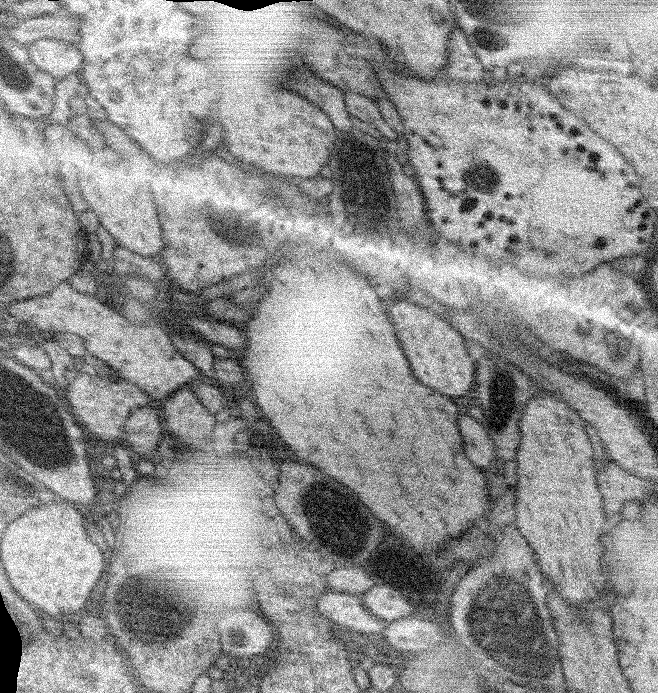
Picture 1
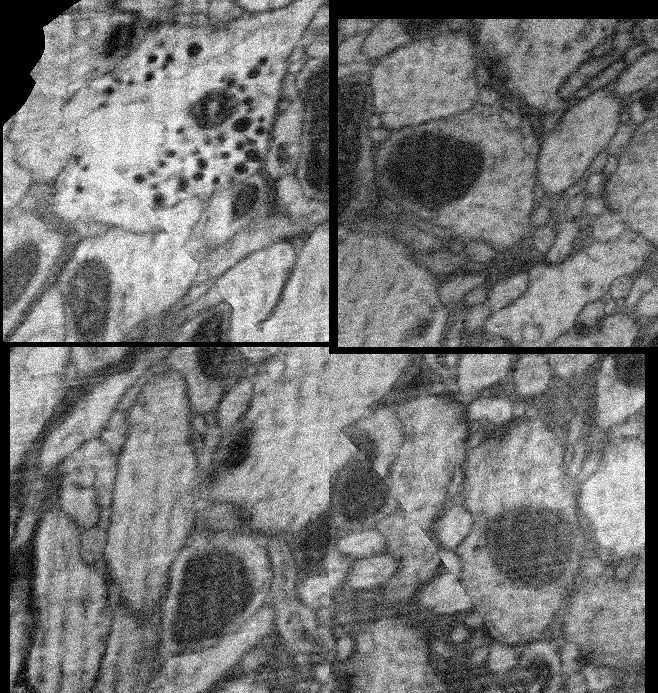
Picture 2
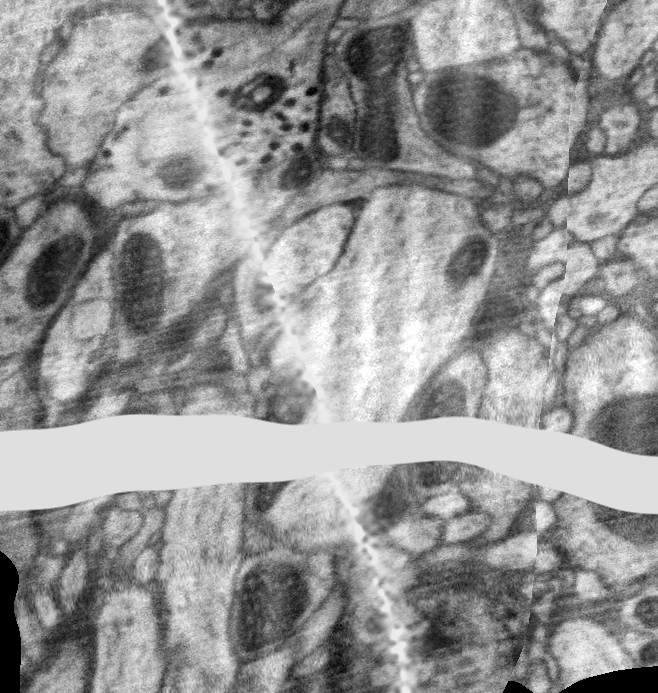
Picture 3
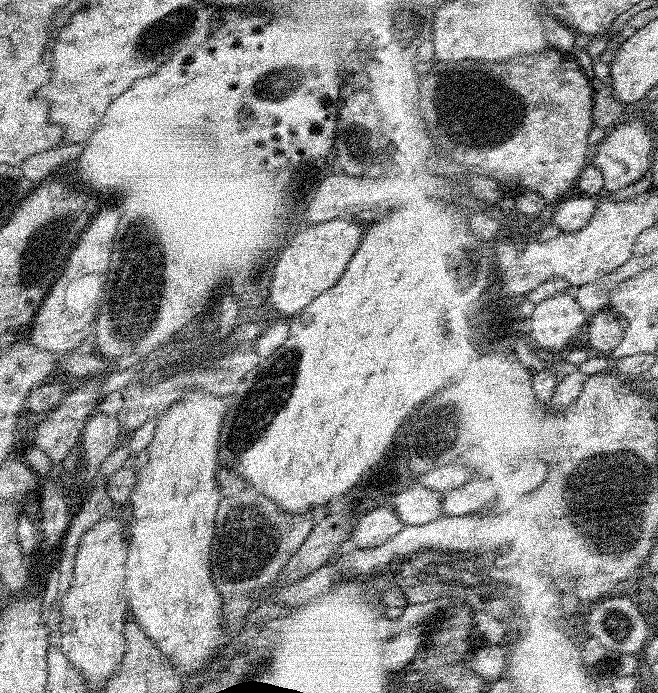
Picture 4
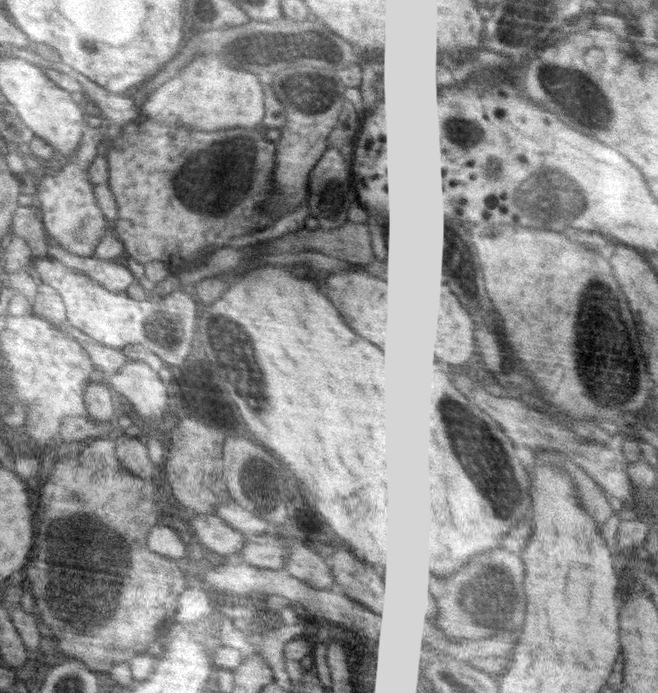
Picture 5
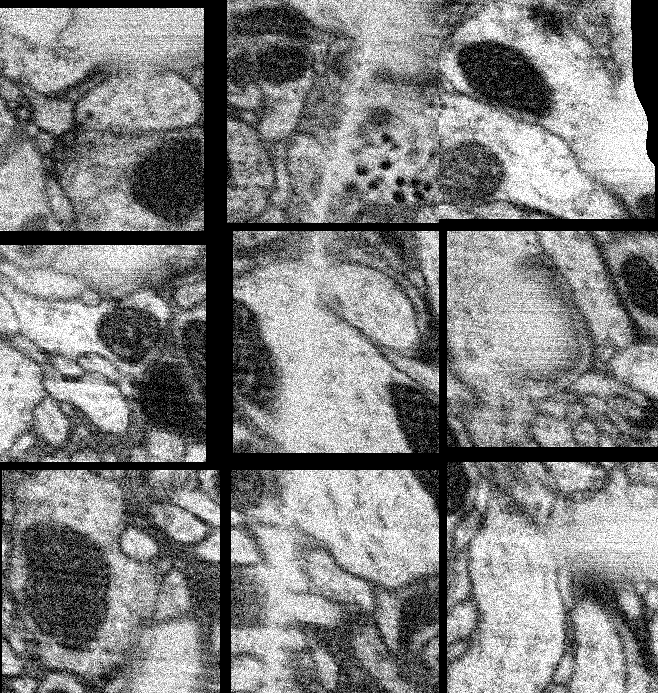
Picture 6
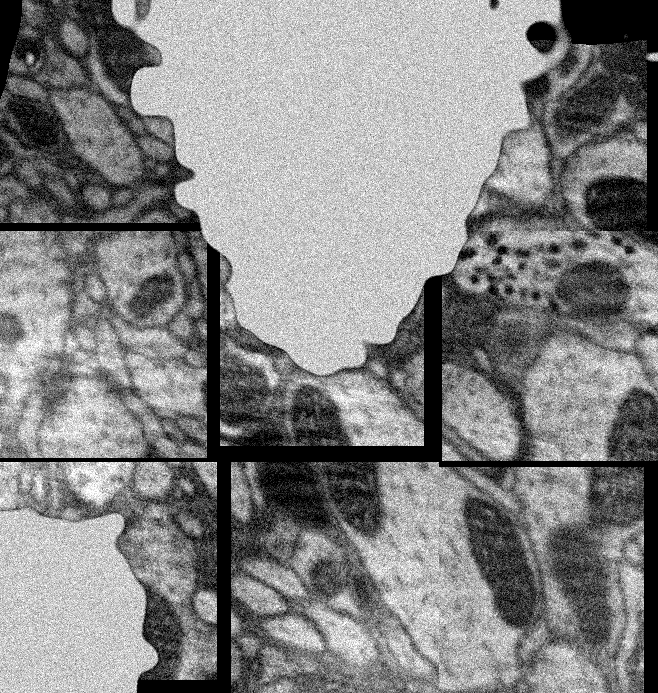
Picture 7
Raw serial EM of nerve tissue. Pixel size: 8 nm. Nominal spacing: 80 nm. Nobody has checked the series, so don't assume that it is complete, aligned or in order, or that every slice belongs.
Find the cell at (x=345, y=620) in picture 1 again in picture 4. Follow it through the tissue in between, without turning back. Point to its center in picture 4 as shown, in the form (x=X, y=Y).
(x=476, y=495)

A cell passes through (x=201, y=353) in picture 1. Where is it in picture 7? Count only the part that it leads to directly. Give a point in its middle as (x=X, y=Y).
(x=158, y=343)

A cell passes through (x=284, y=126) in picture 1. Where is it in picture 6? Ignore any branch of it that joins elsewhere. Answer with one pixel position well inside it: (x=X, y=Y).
(x=141, y=97)

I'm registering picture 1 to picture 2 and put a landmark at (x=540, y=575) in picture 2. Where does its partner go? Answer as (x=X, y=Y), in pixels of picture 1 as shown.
(x=145, y=641)

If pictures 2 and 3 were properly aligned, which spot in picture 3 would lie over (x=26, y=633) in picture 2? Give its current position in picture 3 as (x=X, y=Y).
(x=91, y=654)

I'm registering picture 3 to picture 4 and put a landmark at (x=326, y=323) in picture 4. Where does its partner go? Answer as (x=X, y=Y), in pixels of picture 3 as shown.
(x=327, y=308)

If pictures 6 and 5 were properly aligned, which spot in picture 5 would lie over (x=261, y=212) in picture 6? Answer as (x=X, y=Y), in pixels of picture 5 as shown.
(x=274, y=235)

